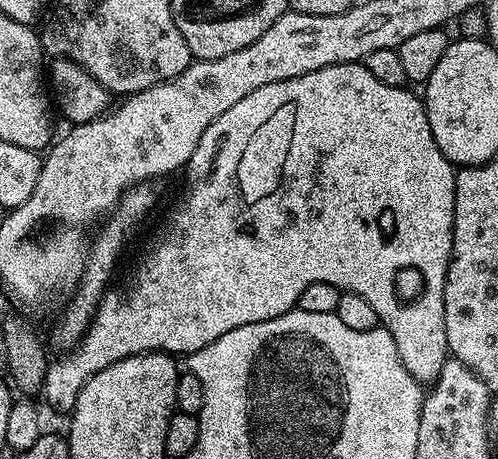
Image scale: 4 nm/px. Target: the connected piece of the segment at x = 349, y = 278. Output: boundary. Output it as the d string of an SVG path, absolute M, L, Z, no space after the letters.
M362 62L353 64L334 64L333 66L325 66L321 70L313 70L309 74L301 74L297 78L289 78L281 82L269 82L269 86L261 86L261 90L253 90L253 94L245 94L245 98L241 98L241 102L229 106L229 110L225 110L225 114L221 114L221 118L217 118L217 122L213 122L209 126L209 130L205 130L205 134L201 134L201 142L197 142L197 150L193 150L193 154L189 158L189 162L185 165L185 173L187 172L187 181L183 184L183 200L179 200L167 212L167 217L159 224L159 229L155 232L155 237L151 240L151 245L147 248L147 253L143 256L143 261L139 264L139 273L135 276L135 281L128 288L123 288L120 292L114 290L108 291L103 299L99 301L99 305L95 308L95 315L91 318L91 324L83 334L82 340L61 360L52 359L47 365L47 373L45 374L45 382L41 389L41 396L47 399L47 404L51 408L63 414L70 413L77 402L77 394L85 386L85 382L89 378L93 378L93 374L97 374L101 370L105 370L105 366L109 366L113 362L121 362L121 358L129 358L133 354L141 354L142 352L165 352L168 354L190 354L201 350L205 346L209 346L209 342L217 342L217 338L221 338L221 334L229 334L229 330L237 330L237 326L249 326L253 322L265 322L269 318L277 318L281 314L290 312L296 307L301 298L305 286L313 286L313 282L329 282L329 286L337 286L340 293L352 292L361 298L365 298L365 302L369 302L369 306L373 306L373 311L377 314L379 323L382 328L389 334L393 334L393 342L397 342L397 354L401 358L401 362L405 366L405 370L409 370L409 374L413 374L413 378L419 384L430 386L435 383L435 379L441 374L441 366L449 359L447 350L447 339L445 338L445 278L449 270L449 262L451 261L451 251L453 250L453 218L455 217L455 174L456 165L451 164L445 158L445 154L441 154L441 150L437 146L437 142L433 142L433 130L429 130L429 118L427 117L427 105L423 103L418 95L411 93L410 87L394 88L393 86L385 86L385 82L377 82L377 78L373 78L373 74L369 74L369 70Z

